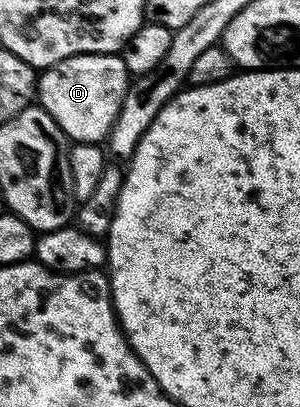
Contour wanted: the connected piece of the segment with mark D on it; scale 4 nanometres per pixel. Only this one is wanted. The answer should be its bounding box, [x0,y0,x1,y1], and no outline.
[40,54,135,145]

